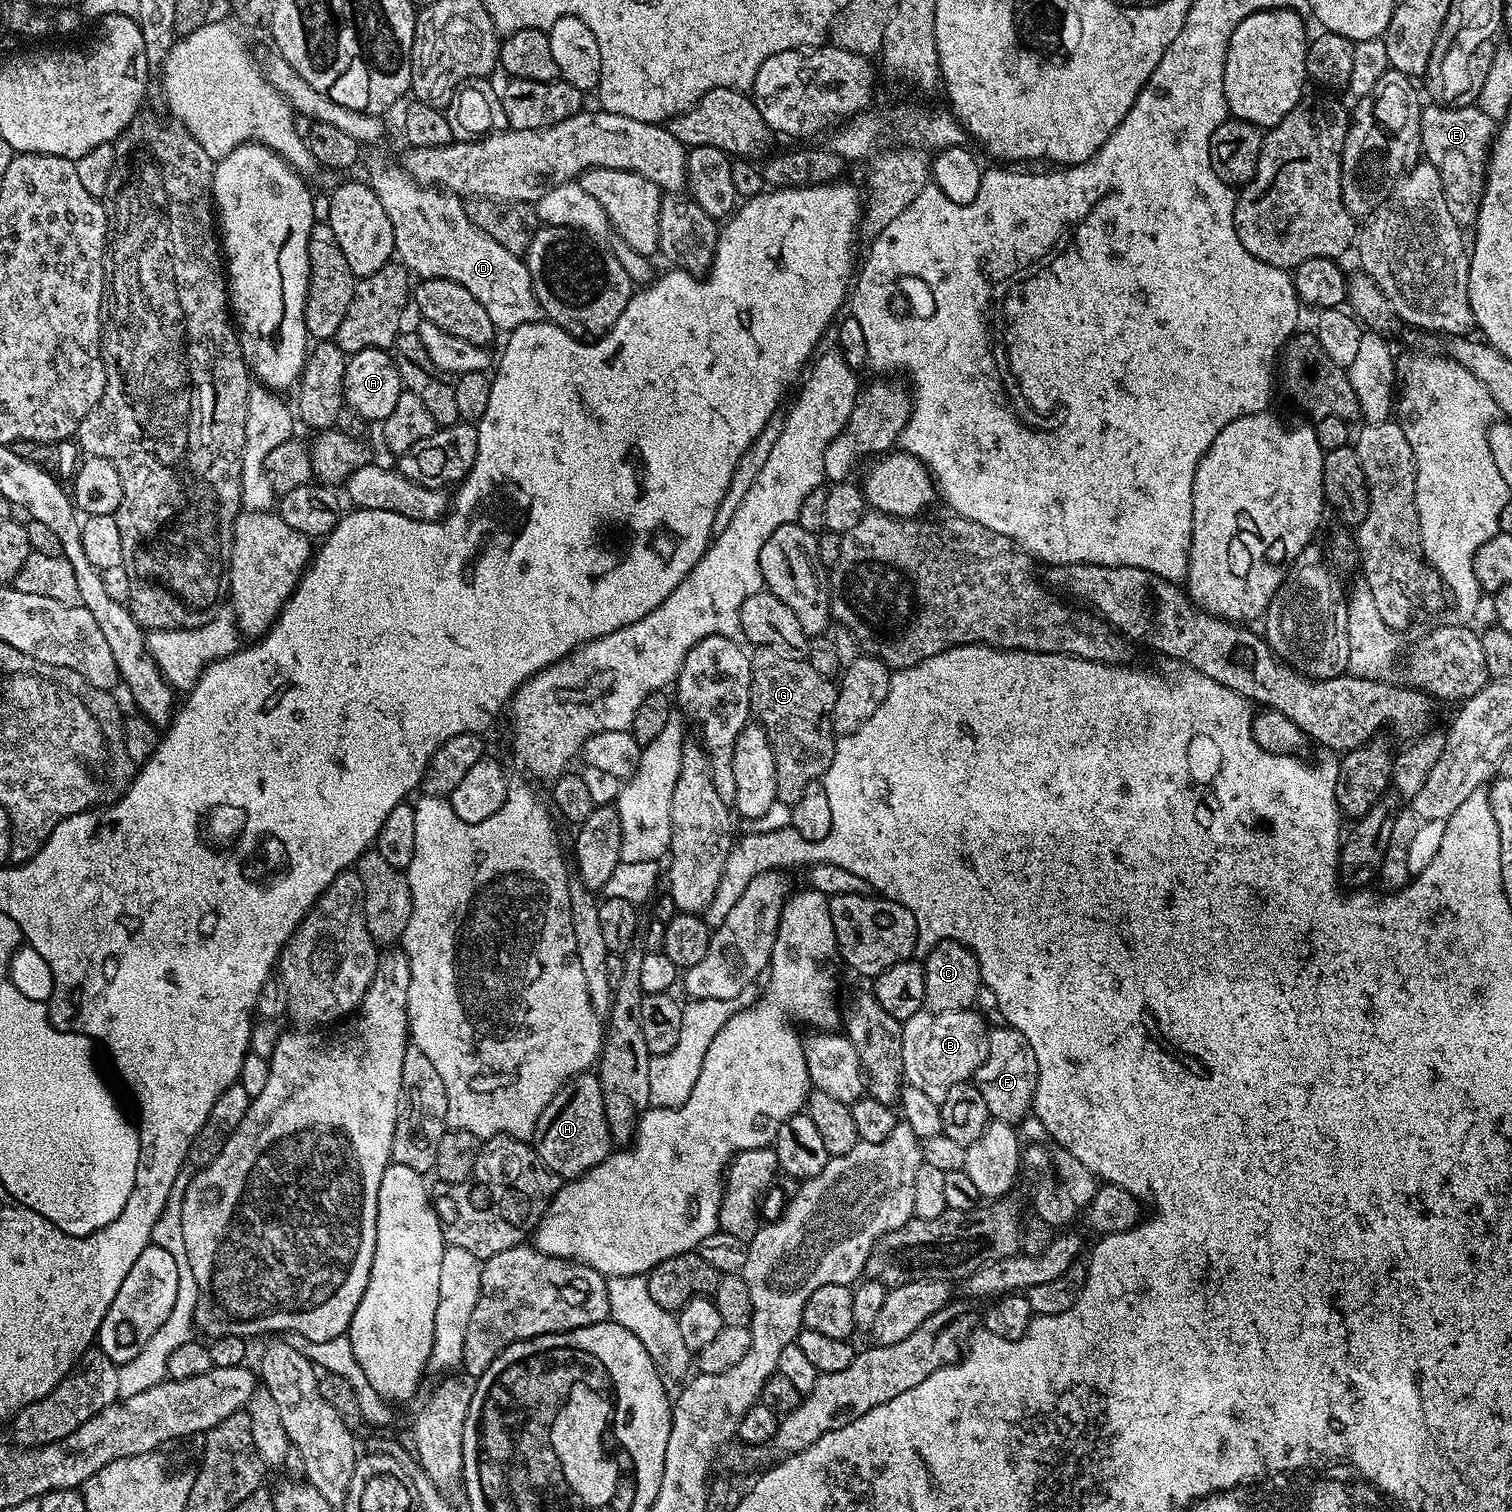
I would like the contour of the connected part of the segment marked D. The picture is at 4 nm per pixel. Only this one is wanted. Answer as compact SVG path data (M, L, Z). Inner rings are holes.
M376 164L366 176L386 210L386 218L390 218L399 263L409 273L416 275L417 272L417 277L446 278L458 282L458 286L466 286L466 290L482 302L486 314L490 314L490 322L494 322L498 330L511 330L541 319L540 303L534 294L527 263L506 250L506 246L498 246L490 234L478 230L478 226L466 218L461 197L435 186L417 184L409 172L399 171Z

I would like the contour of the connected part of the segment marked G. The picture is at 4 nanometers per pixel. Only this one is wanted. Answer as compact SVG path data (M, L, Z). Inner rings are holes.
M756 648L751 657L751 715L766 730L770 738L770 750L774 750L774 774L778 774L776 799L781 805L791 806L798 802L798 798L802 798L802 794L806 794L806 786L817 783L823 777L834 758L837 737L832 730L832 711L837 685L829 677L818 674L818 670L814 670L807 659L799 656L787 656L773 648Z

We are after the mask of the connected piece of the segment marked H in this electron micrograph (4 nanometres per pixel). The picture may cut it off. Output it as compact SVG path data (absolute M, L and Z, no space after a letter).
M591 1071L580 1073L567 1080L550 1098L546 1110L536 1123L534 1147L540 1161L556 1176L565 1181L575 1180L578 1176L598 1166L614 1151L614 1141L608 1123L606 1110L602 1106L602 1086L599 1075Z

